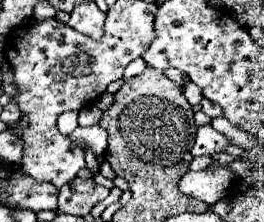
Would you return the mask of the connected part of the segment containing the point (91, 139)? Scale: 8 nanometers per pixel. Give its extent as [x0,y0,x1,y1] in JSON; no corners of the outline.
[69,124,107,156]

